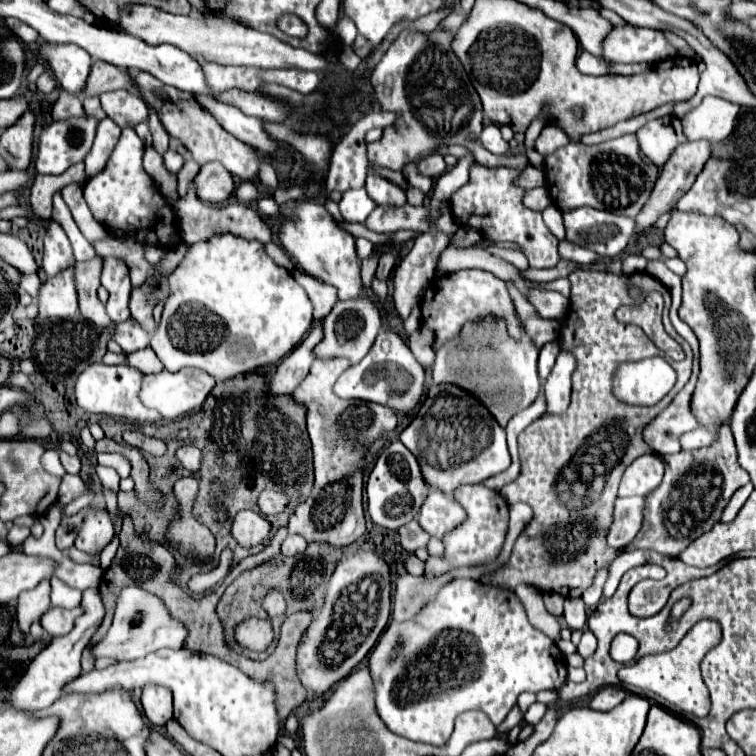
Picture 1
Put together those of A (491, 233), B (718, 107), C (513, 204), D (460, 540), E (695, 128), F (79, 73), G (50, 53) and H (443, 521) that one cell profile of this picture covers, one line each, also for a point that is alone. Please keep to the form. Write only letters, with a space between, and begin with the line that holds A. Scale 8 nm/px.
A C
B E
D
F G
H

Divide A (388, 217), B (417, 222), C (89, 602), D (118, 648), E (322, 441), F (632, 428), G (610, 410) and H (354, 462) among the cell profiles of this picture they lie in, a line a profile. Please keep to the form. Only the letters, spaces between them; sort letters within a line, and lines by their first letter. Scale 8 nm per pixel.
A B
C
D
E H
F G

